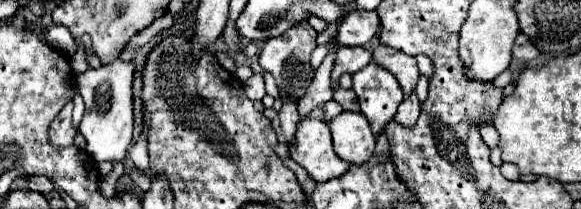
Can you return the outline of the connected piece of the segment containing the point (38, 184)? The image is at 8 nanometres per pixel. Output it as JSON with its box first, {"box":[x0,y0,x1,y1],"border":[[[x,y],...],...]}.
{"box":[28,175,52,193],"border":[[[32,175],[32,177],[28,177],[28,181],[30,181],[30,189],[32,191],[38,191],[38,193],[50,193],[52,191],[52,181],[48,179],[48,177],[38,177],[38,175]]]}

